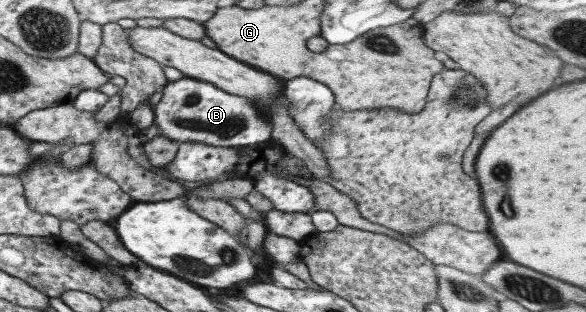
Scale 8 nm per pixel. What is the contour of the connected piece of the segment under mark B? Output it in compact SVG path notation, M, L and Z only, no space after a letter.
M182 76L173 82L168 82L160 92L162 93L162 98L153 107L153 123L151 127L140 130L140 135L138 135L142 143L154 135L166 137L166 139L178 143L195 141L204 145L229 148L251 146L254 144L263 145L271 141L271 119L265 116L248 98L232 95L230 92L225 92L220 88L214 87L214 84L186 76Z

